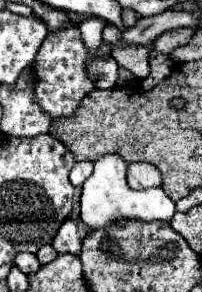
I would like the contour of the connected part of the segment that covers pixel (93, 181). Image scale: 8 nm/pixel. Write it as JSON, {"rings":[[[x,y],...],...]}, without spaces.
{"rings":[[[106,153],[94,161],[92,175],[82,185],[80,197],[80,219],[86,227],[106,227],[110,221],[140,219],[140,221],[170,221],[176,213],[174,201],[164,193],[162,187],[151,187],[134,191],[126,183],[126,161],[120,155]]]}

